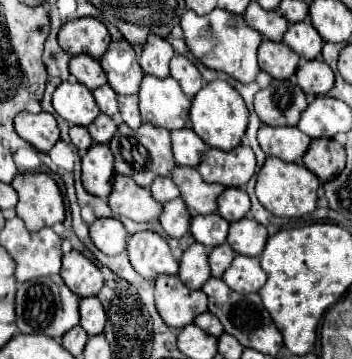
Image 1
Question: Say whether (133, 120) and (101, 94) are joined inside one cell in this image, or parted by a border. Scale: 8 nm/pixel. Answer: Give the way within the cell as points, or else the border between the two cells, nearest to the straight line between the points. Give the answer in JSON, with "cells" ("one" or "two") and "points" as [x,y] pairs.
{"cells":"two","points":[[118,95],[117,100],[118,107],[120,110],[119,120]]}

